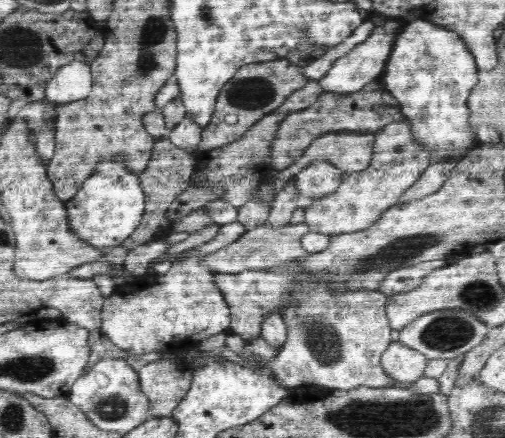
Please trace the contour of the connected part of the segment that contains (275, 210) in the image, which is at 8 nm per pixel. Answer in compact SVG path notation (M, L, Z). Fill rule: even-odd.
M293 176L293 179L289 180L283 186L283 188L278 193L276 193L276 198L271 203L267 224L269 224L269 226L271 226L272 228L280 228L289 224L289 220L293 215L293 211L295 211L295 209L299 207L302 207L304 204L304 202L299 199L299 192L297 192L297 188L295 188L295 182L293 182L294 177L295 176Z

